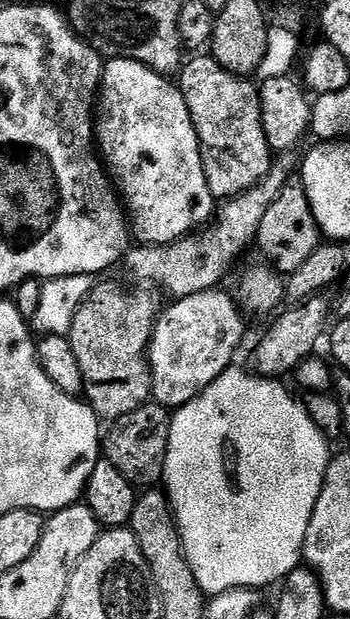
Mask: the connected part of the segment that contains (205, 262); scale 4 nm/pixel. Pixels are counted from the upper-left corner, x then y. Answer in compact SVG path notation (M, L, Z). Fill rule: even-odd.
M290 153L279 154L273 160L270 172L252 190L225 200L217 208L216 218L201 233L191 233L185 239L178 239L169 245L131 246L124 256L124 264L130 270L131 277L139 279L142 282L139 284L149 285L151 288L163 287L168 294L174 295L170 297L175 300L215 290L221 284L218 282L233 269L234 262L249 247L255 246L260 221L264 221L264 213L268 213L268 205L276 201L280 189L284 189L284 185L292 177L293 171L290 170L293 167L295 170L296 167L294 157Z

